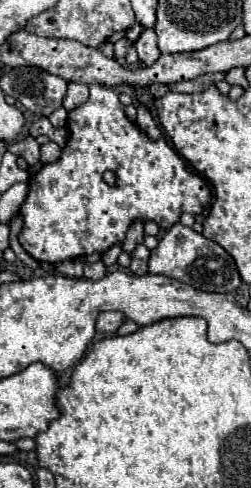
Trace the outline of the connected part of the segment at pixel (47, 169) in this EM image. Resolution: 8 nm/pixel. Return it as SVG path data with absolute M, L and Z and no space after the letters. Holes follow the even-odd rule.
M92 84L88 102L68 114L66 128L70 130L70 138L62 150L60 160L44 164L42 170L30 178L28 196L20 206L24 224L18 240L22 248L38 262L58 264L68 258L106 252L112 244L124 240L126 230L136 218L142 218L144 222L154 220L162 230L168 230L178 222L180 214L190 212L196 216L210 204L212 196L206 182L184 164L184 160L172 146L166 144L164 138L158 142L148 140L146 134L142 134L138 126L126 118L124 106L112 88ZM106 170L112 170L116 174L116 186L108 186L102 180L102 174Z

